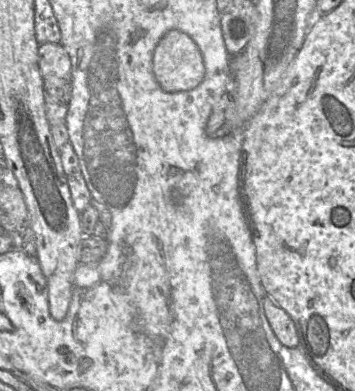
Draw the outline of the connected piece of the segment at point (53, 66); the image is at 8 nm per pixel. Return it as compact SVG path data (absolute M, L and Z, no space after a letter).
M61 43L40 44L38 64L42 77L54 76L71 83L71 60Z

